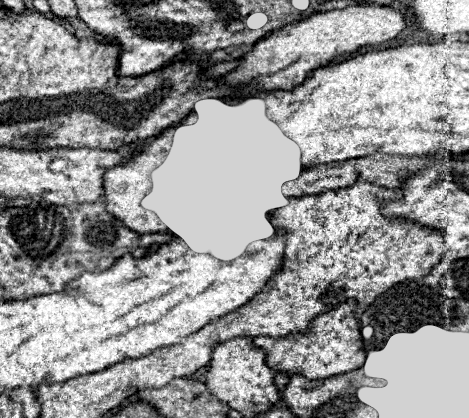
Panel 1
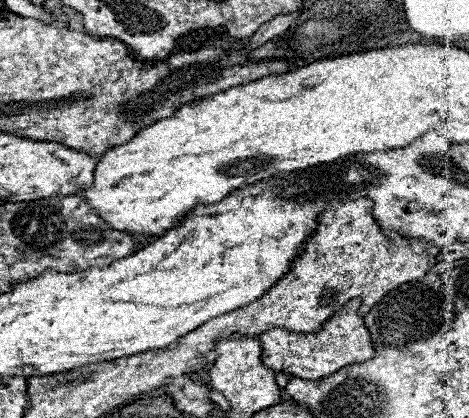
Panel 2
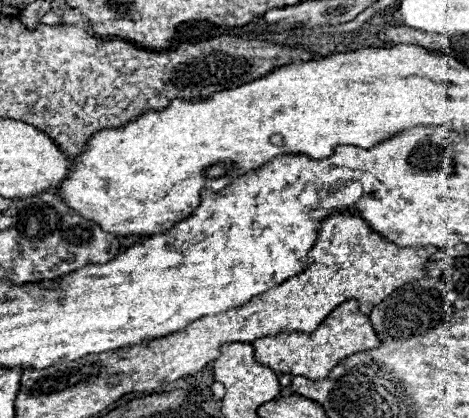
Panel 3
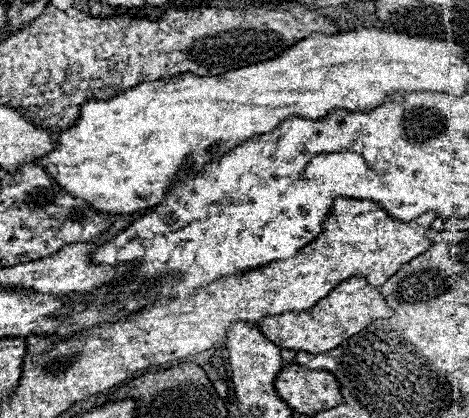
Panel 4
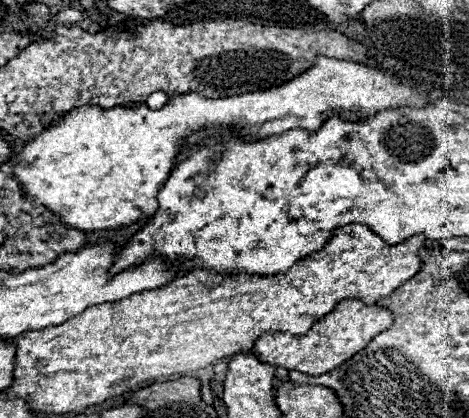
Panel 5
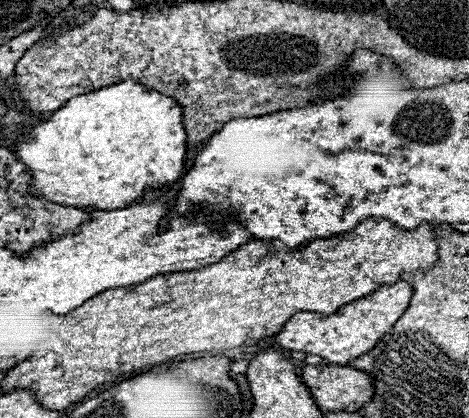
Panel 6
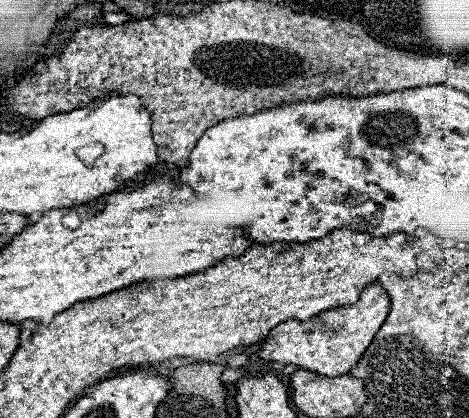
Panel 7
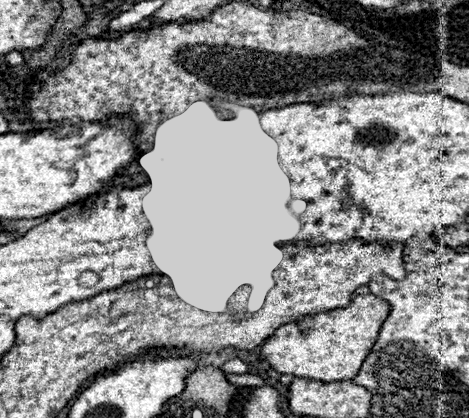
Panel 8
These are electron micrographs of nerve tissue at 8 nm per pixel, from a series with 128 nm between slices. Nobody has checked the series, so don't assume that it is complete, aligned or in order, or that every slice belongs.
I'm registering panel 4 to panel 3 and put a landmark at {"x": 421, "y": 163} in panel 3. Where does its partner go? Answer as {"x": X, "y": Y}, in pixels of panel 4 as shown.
{"x": 424, "y": 138}

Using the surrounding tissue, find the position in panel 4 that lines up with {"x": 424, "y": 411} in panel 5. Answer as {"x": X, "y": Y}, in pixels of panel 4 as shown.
{"x": 432, "y": 386}

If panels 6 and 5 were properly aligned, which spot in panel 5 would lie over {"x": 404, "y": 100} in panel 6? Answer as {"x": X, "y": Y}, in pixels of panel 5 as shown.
{"x": 379, "y": 112}

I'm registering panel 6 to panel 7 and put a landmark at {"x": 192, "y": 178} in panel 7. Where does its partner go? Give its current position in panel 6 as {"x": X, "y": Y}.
{"x": 216, "y": 164}

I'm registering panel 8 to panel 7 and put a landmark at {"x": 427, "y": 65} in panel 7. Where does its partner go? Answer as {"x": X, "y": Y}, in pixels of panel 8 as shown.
{"x": 422, "y": 76}

